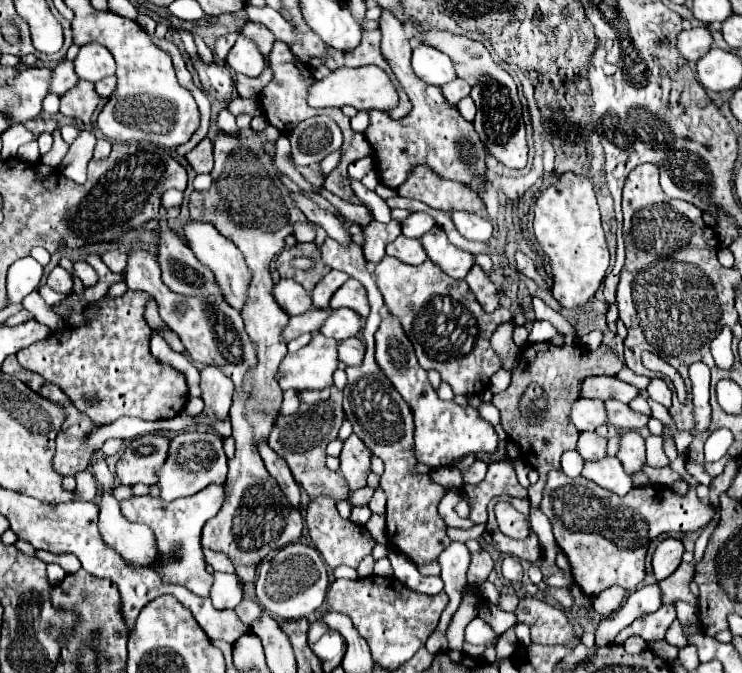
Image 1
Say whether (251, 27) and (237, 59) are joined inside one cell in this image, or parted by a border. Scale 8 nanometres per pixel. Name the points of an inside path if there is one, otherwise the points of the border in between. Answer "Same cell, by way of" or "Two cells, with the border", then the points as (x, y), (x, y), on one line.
Two cells, with the border (240, 32), (244, 36), (254, 39), (260, 52), (268, 58)

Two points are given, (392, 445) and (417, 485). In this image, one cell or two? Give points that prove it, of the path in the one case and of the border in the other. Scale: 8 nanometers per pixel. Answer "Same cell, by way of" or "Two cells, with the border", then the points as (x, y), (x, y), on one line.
Same cell, by way of (411, 480)

